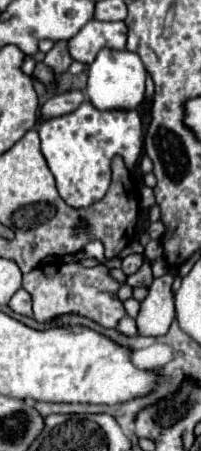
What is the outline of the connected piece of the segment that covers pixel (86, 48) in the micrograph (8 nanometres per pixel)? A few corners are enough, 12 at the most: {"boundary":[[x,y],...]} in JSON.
{"boundary":[[90,20],[68,40],[72,60],[124,50],[126,24]]}

